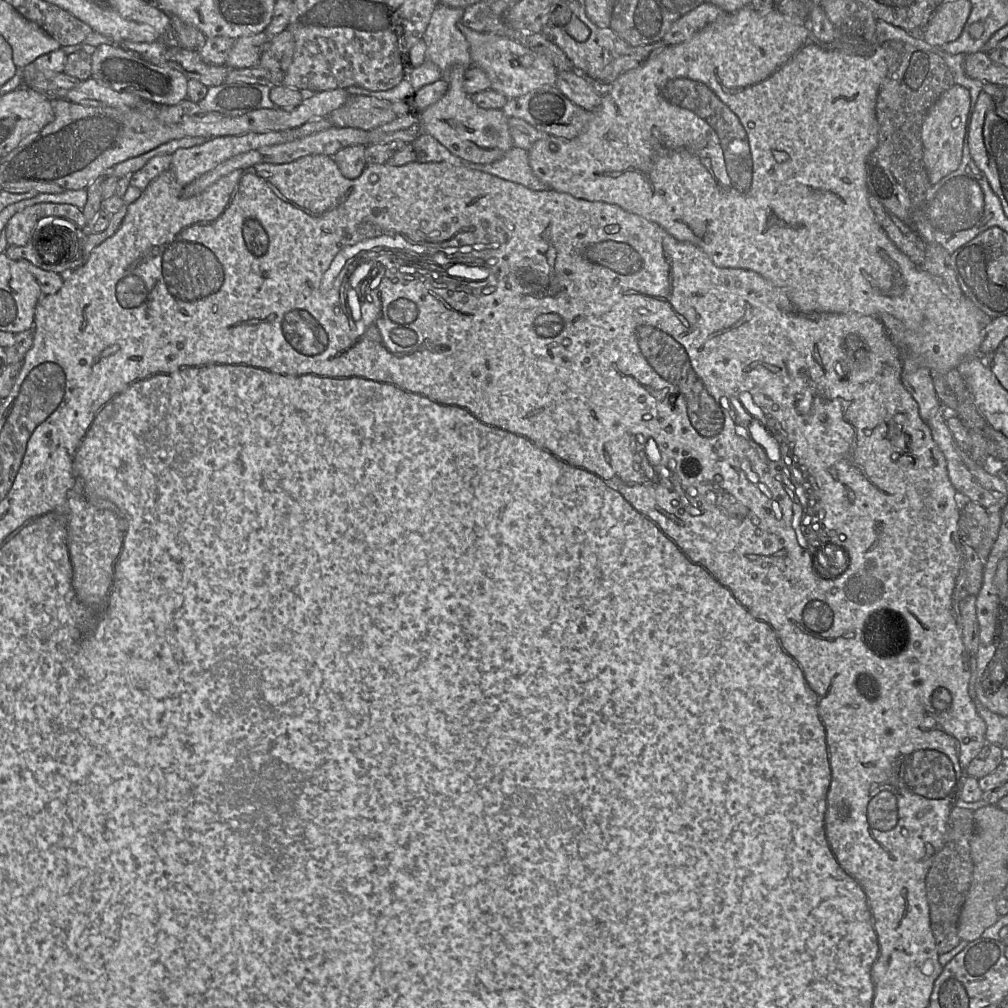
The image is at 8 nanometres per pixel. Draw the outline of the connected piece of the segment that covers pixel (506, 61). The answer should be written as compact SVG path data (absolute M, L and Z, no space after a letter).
M461 20L456 26L469 43L471 65L482 69L487 74L491 82L490 89L512 99L542 87L555 85L558 70L546 56L532 51L511 37L473 31L463 26Z

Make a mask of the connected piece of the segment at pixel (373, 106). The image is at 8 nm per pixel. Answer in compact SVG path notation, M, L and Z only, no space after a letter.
M350 96L328 118L332 127L360 128L370 131L392 121L397 115L388 100L368 96Z

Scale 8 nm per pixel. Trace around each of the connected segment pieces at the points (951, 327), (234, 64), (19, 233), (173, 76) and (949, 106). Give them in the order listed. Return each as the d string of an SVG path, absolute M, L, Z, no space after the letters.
M750 5L734 13L726 13L688 41L668 46L643 65L619 76L606 89L600 105L591 111L588 125L577 137L566 139L551 135L536 141L528 150L529 163L535 176L549 189L579 199L616 204L656 223L676 240L699 247L717 267L740 268L760 274L783 290L801 312L858 313L877 318L890 340L901 351L902 358L928 368L931 374L944 374L956 369L965 358L981 357L980 346L992 318L966 297L955 300L947 297L938 280L922 271L889 239L869 205L866 163L878 145L876 102L887 70L882 45L878 45L870 56L844 54L831 43L820 41L811 31L809 23L795 22L776 7L759 12Z
M260 32L236 39L226 65L234 69L255 67L270 38L266 32Z
M39 203L17 212L6 225L6 240L11 246L25 246L32 240L33 230L41 218L57 216L68 218L79 230L87 228L86 220L80 208L64 203Z
M114 43L96 47L92 54L91 77L119 92L134 94L162 105L175 105L188 99L189 79L180 71L153 64L134 51Z
M957 84L945 91L927 112L921 126L921 142L923 163L931 185L938 183L959 167L969 115L969 91Z

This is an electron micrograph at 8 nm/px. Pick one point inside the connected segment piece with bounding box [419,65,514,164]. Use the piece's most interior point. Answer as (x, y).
(479, 135)

